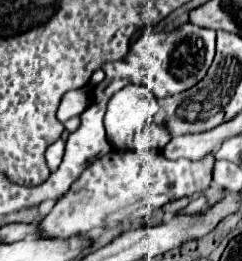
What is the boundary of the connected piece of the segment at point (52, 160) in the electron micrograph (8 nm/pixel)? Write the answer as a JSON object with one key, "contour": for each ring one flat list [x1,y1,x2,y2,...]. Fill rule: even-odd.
{"contour":[[60,138,58,142,51,144,46,150,46,162,50,166,50,170,56,170,62,162,62,156,64,156,64,148,66,148,66,142]]}

